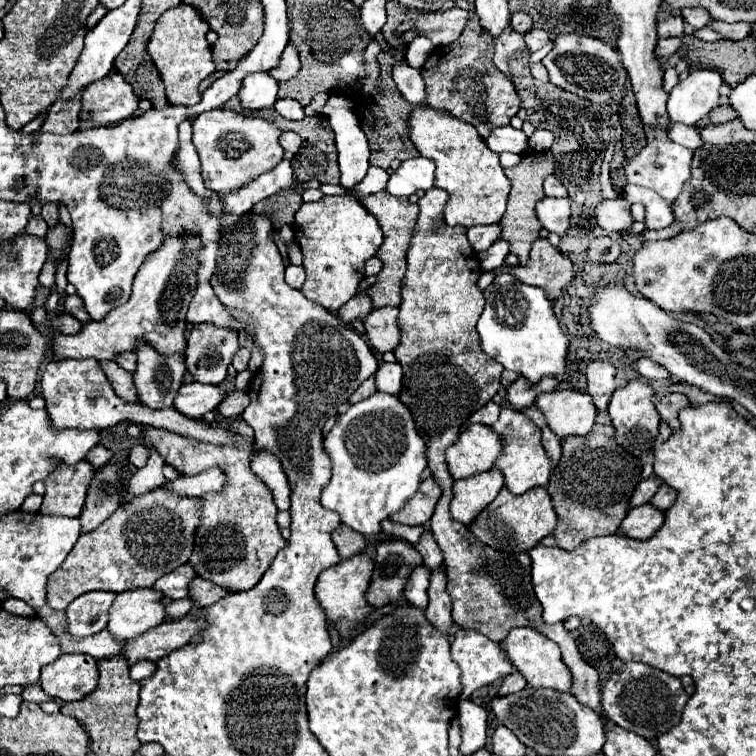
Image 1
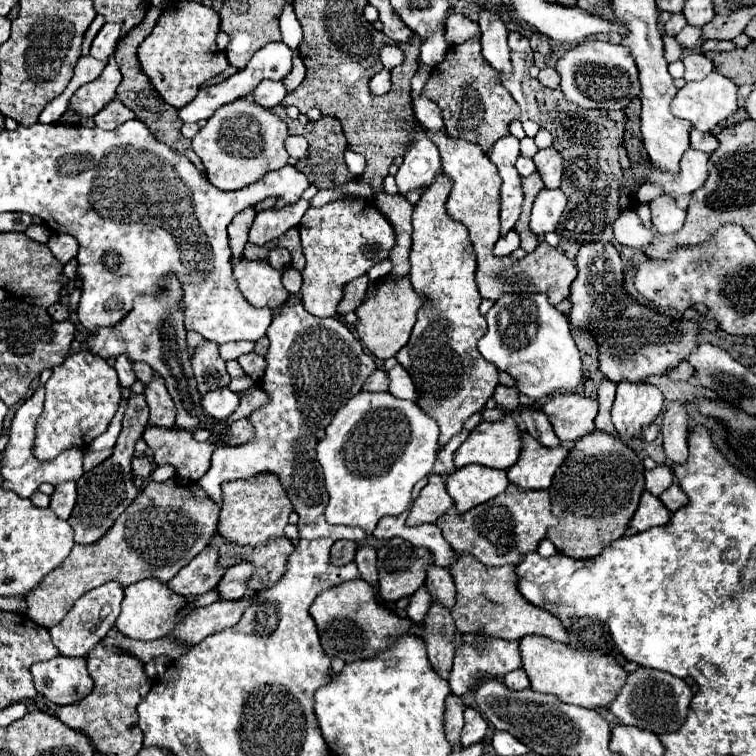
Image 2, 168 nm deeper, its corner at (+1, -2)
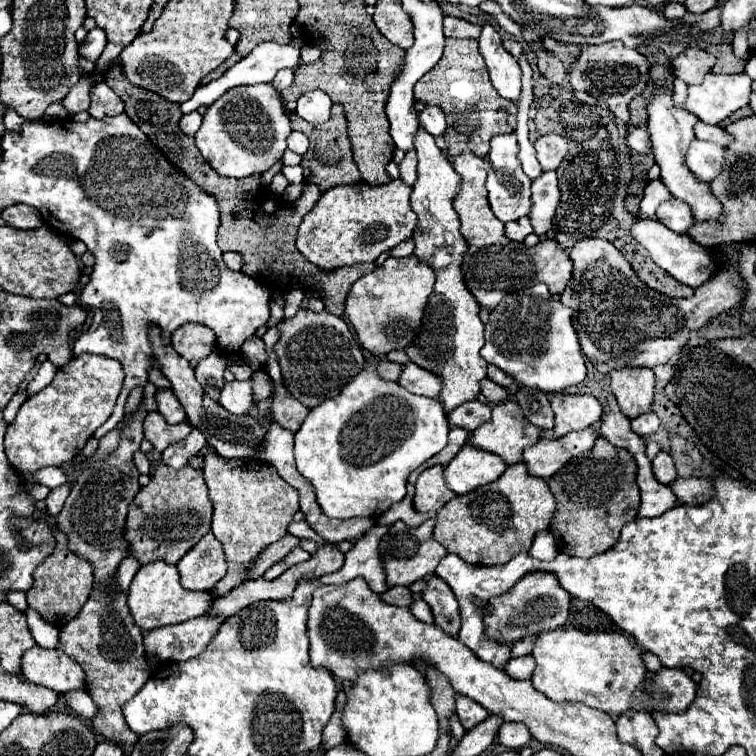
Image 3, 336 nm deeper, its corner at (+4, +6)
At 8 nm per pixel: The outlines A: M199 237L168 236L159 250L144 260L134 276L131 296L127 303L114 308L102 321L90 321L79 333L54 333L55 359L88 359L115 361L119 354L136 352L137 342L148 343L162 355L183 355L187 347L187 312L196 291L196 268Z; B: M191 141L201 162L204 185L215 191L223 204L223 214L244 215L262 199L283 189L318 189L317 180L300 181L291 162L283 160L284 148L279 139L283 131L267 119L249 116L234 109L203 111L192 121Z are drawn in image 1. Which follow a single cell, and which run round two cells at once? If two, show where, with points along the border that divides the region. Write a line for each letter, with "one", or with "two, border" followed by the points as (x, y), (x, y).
A: one
B: two, border (283, 160), (270, 170), (258, 174), (236, 190), (217, 194)

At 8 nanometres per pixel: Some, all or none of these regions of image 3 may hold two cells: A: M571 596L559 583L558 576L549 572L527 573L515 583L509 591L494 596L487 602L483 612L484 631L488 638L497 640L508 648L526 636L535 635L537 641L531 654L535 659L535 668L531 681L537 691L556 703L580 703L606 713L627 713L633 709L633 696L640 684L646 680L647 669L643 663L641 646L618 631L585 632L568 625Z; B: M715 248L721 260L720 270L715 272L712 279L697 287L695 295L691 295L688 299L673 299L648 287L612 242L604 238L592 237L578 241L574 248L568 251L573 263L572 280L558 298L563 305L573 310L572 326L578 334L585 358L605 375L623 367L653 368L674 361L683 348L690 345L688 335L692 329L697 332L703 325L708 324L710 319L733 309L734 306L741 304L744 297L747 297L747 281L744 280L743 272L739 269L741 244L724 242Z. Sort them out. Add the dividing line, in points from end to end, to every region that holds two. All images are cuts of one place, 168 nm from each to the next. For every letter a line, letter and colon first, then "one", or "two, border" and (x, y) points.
A: two, border (566, 626), (553, 628), (548, 631), (544, 630), (536, 635)
B: one

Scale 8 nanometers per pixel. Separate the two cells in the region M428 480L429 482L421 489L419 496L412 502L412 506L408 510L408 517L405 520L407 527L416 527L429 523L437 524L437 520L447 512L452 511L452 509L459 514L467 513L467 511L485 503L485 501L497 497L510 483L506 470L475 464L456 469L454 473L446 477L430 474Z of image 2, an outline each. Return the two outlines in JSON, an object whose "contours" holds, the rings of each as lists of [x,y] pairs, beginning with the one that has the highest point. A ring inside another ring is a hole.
{"contours":[[[[469,465],[445,477],[447,492],[453,499],[453,511],[462,514],[502,493],[510,481],[506,470]]],[[[430,474],[429,482],[421,489],[419,496],[412,502],[408,517],[405,520],[407,527],[435,523],[453,509],[451,499],[446,488],[446,480],[442,475]]]]}

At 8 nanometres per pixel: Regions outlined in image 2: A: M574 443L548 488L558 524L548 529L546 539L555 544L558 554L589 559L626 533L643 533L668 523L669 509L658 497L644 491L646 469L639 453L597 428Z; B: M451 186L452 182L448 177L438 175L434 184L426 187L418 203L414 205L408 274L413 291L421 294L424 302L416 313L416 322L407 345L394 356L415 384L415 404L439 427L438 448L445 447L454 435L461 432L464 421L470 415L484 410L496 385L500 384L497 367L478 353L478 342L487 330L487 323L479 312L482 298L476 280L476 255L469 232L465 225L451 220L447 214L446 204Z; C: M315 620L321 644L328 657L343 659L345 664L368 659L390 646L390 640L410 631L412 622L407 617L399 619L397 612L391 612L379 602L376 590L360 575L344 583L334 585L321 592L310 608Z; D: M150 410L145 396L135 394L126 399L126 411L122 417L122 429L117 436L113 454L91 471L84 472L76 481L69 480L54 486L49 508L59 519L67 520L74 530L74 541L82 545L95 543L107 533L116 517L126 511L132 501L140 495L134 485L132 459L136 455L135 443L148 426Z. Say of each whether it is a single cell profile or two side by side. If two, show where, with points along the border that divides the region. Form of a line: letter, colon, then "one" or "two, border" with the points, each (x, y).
A: two, border (644, 491), (640, 495), (634, 513), (628, 520), (627, 532)
B: one
C: one
D: two, border (76, 482), (75, 506), (65, 519)

